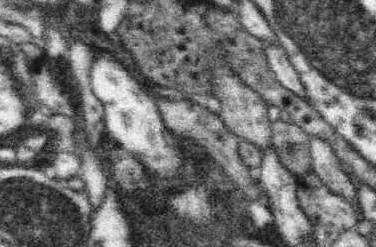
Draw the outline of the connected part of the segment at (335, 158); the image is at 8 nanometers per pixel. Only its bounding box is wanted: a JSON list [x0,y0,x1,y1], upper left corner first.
[312,136,360,203]

